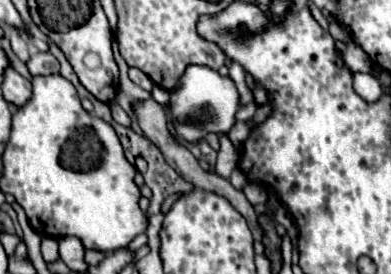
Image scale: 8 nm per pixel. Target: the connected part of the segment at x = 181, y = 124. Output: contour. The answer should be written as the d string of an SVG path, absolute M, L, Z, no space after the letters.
M189 64L183 76L177 80L175 90L169 92L169 120L173 122L173 134L189 144L199 144L207 134L229 134L235 126L237 110L241 110L241 94L229 76L219 74L203 64Z

